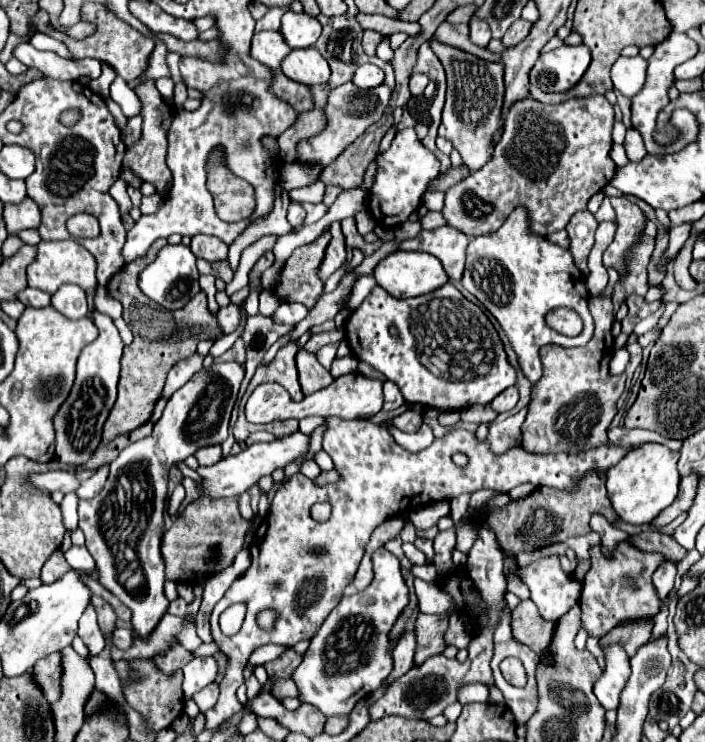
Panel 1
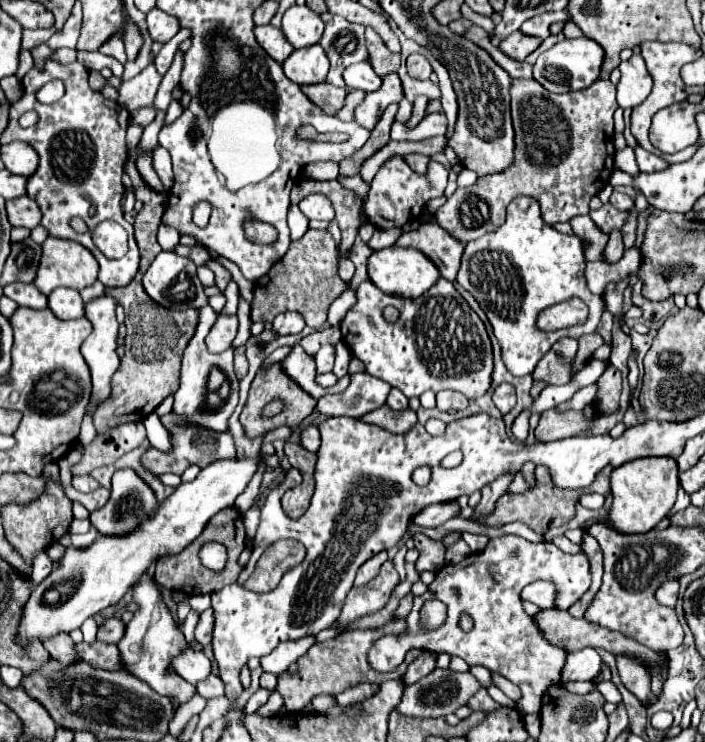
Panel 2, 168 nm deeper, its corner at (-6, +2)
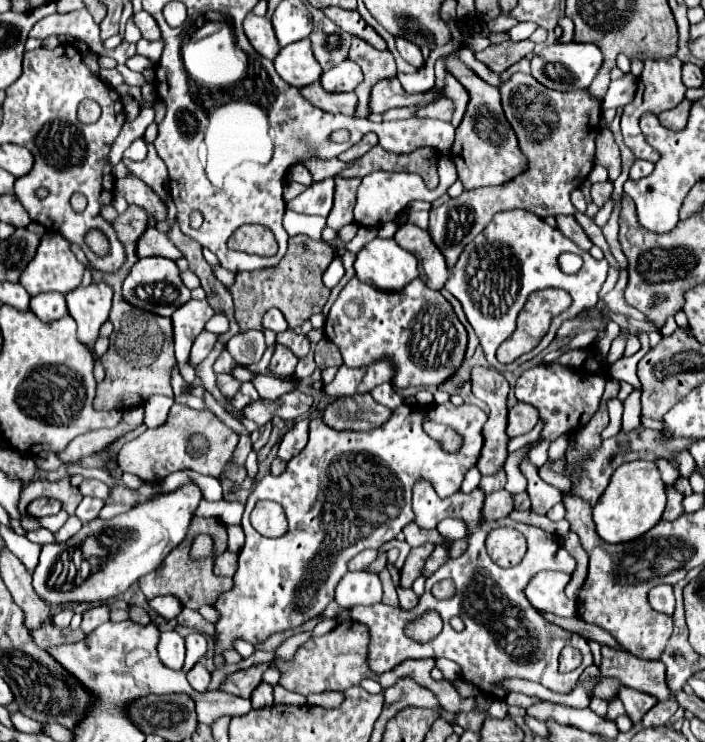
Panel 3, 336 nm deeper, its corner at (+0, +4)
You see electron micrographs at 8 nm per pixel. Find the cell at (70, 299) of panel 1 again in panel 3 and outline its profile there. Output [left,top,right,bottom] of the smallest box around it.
[30,293,66,321]

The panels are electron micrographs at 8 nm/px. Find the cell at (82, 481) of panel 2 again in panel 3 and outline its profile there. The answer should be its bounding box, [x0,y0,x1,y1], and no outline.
[80,479,110,501]

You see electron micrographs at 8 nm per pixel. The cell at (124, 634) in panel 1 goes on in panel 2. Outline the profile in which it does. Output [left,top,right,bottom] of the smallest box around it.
[98,619,126,645]

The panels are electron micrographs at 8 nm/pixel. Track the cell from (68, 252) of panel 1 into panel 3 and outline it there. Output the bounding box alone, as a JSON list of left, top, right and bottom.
[20,233,84,297]

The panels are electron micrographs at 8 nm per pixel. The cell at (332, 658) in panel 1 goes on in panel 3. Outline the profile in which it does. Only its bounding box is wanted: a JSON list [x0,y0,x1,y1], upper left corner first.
[334,571,382,607]

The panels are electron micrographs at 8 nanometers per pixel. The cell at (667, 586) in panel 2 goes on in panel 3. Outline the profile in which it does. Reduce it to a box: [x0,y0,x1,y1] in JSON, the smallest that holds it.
[650,585,674,615]

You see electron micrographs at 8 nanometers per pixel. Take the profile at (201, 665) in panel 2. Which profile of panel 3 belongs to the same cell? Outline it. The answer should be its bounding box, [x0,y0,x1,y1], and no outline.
[158,630,184,671]

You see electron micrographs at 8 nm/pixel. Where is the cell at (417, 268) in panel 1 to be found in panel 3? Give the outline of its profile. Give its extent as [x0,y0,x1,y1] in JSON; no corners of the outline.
[356,237,418,291]

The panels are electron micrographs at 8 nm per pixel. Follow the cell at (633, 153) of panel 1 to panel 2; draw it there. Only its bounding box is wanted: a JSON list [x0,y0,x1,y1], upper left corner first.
[634,145,668,173]

